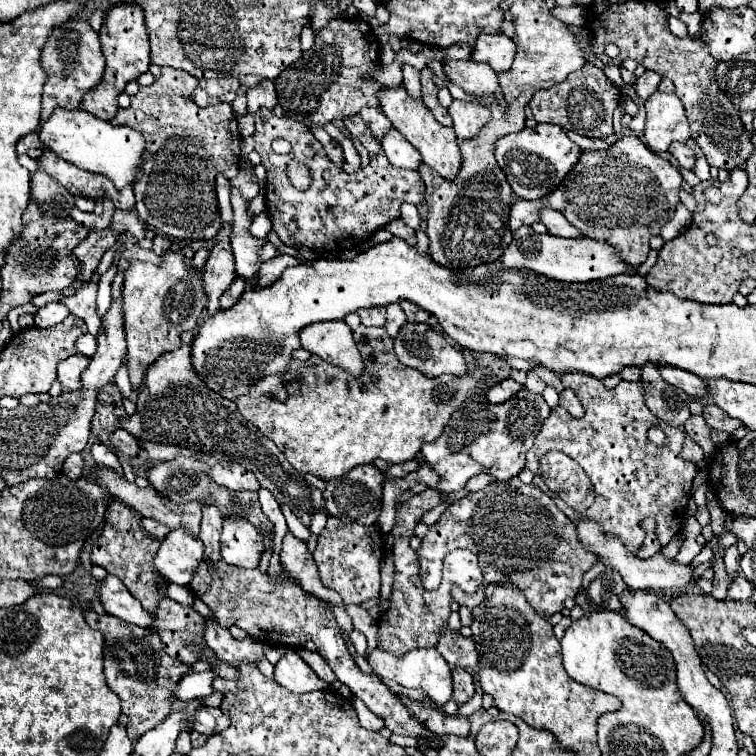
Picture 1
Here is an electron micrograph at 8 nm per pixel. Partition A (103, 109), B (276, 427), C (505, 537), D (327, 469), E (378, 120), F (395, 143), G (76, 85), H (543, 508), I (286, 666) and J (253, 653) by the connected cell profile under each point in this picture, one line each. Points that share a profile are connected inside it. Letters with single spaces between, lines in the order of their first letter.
A
B D
C H
E
F
G
I
J

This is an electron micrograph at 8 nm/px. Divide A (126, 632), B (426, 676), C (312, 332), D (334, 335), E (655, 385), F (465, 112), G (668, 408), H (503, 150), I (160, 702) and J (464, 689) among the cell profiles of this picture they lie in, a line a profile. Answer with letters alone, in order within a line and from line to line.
A I
B
C D
E G
F
H
J

